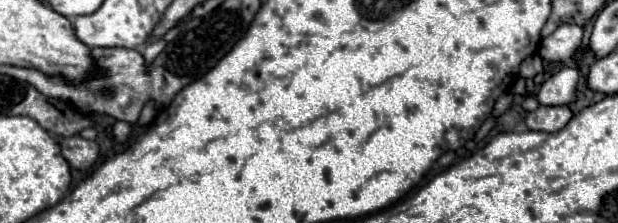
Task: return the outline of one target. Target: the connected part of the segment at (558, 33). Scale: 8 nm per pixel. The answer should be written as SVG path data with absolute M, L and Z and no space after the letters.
M563 24L553 34L541 40L539 56L547 62L571 62L581 46L583 28L577 24Z

